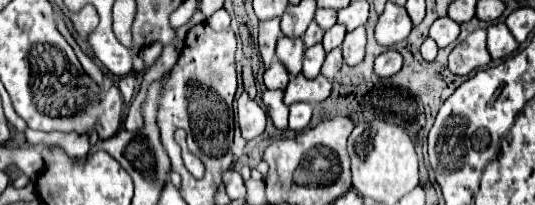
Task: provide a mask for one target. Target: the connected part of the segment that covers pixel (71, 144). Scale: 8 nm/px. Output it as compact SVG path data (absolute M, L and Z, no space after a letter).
M25 130L25 140L31 146L61 146L69 156L83 158L89 154L89 134L77 134L77 132L37 132L37 130Z

